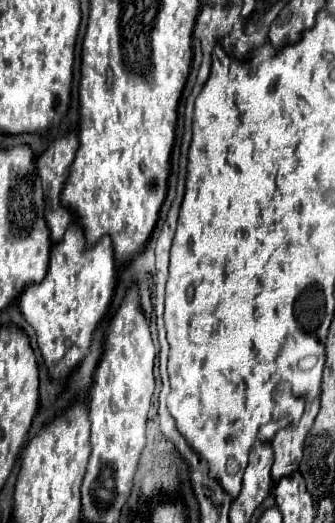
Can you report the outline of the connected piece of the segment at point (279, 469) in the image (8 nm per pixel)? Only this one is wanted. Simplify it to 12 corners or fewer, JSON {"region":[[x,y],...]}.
{"region":[[319,398],[305,408],[295,426],[275,434],[271,442],[275,464],[271,478],[295,472],[303,456]]}

